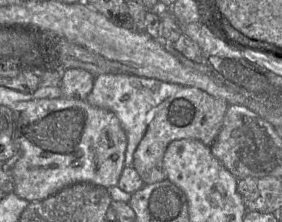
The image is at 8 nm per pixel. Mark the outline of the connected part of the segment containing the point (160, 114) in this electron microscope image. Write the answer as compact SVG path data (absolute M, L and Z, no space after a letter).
M182 86L174 95L159 104L149 119L146 132L133 157L133 167L144 184L153 184L167 178L164 154L172 141L193 139L211 146L220 132L228 106L224 99L214 97L194 86Z

